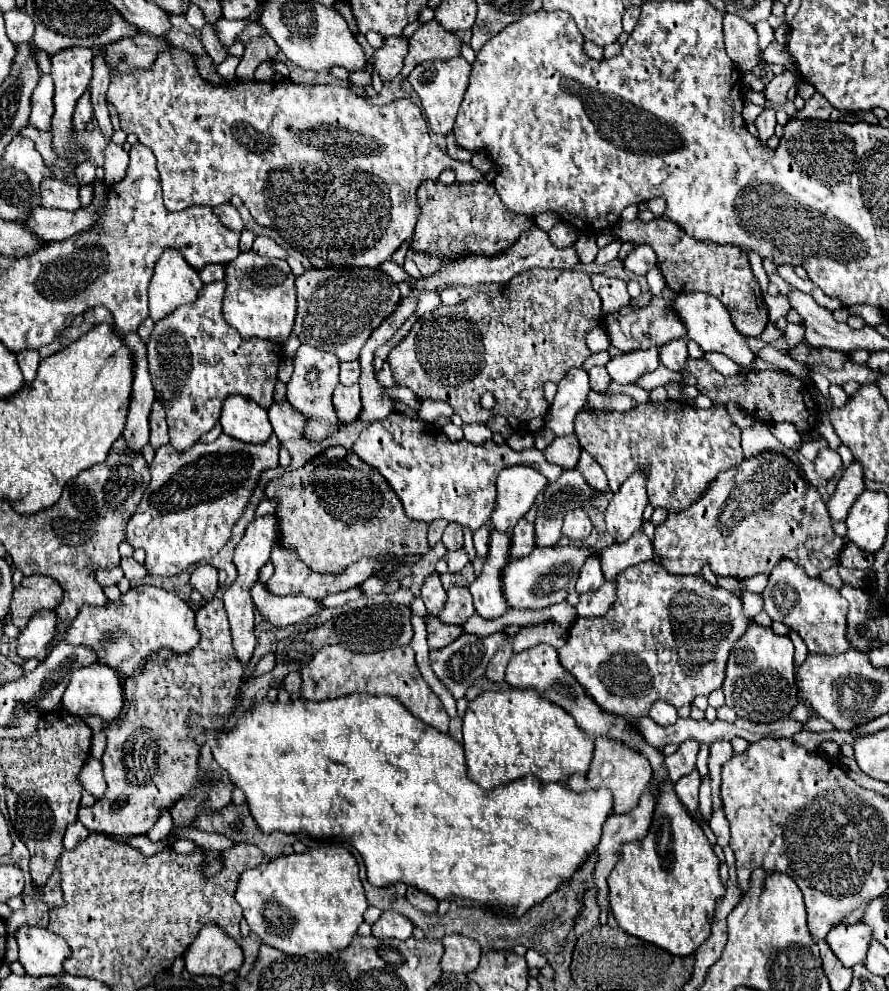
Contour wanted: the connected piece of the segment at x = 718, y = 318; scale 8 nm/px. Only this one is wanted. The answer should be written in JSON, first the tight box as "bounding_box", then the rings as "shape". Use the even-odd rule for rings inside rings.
{"bounding_box":[671,293,755,365],"shape":[[[683,293],[671,301],[671,307],[687,325],[687,337],[697,341],[703,351],[723,353],[739,365],[749,365],[755,359],[755,353],[749,349],[747,339],[731,325],[727,309],[723,309],[715,297],[707,297],[707,293]]]}

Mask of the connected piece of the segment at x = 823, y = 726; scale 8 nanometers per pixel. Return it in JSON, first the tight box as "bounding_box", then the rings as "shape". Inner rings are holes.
{"bounding_box":[805,715,833,733],"shape":[[[811,715],[811,717],[809,717],[809,721],[805,723],[805,727],[807,727],[807,729],[811,729],[811,731],[819,731],[819,733],[823,733],[823,731],[831,731],[831,729],[833,729],[833,723],[825,721],[823,717]]]}

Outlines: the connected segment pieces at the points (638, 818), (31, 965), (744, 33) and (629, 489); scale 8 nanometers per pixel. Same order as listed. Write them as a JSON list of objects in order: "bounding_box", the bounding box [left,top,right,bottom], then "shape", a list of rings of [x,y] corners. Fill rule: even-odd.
[{"bounding_box":[593,787,655,911],"shape":[[[647,787],[643,791],[643,795],[641,795],[639,805],[633,811],[623,813],[623,815],[615,815],[613,813],[603,823],[603,835],[601,835],[601,841],[599,841],[599,845],[595,849],[597,863],[595,863],[595,873],[593,873],[593,883],[597,887],[597,901],[599,901],[599,909],[601,911],[607,911],[609,909],[609,905],[607,905],[607,893],[609,893],[609,889],[607,889],[607,881],[605,879],[607,879],[607,875],[611,873],[611,869],[613,869],[613,865],[617,861],[617,855],[619,855],[621,845],[627,843],[627,841],[643,839],[647,835],[647,829],[649,829],[649,823],[651,823],[651,815],[653,815],[653,807],[655,807],[655,793],[651,791],[651,787]]]},{"bounding_box":[17,927,69,975],"shape":[[[21,927],[17,931],[19,945],[19,963],[23,969],[33,975],[61,975],[63,961],[69,957],[67,943],[51,933],[49,929],[39,927]]]},{"bounding_box":[723,13,765,71],"shape":[[[725,13],[723,33],[725,33],[727,55],[739,71],[751,71],[757,65],[765,65],[761,59],[757,33],[753,25],[747,25],[747,21],[743,21],[741,17]]]},{"bounding_box":[605,465,649,541],"shape":[[[647,465],[639,467],[621,487],[613,493],[609,507],[605,511],[607,531],[615,541],[627,541],[639,527],[643,519],[643,509],[649,503],[647,499]]]}]

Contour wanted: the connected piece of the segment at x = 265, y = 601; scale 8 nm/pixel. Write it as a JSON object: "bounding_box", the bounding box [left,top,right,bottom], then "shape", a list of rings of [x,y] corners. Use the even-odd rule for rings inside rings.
{"bounding_box":[251,581,321,627],"shape":[[[257,581],[251,587],[251,595],[253,595],[253,603],[255,603],[259,615],[263,617],[263,621],[267,621],[275,627],[295,625],[321,609],[319,603],[309,597],[271,595],[269,589],[265,587],[265,583],[261,583],[261,581]]]}

